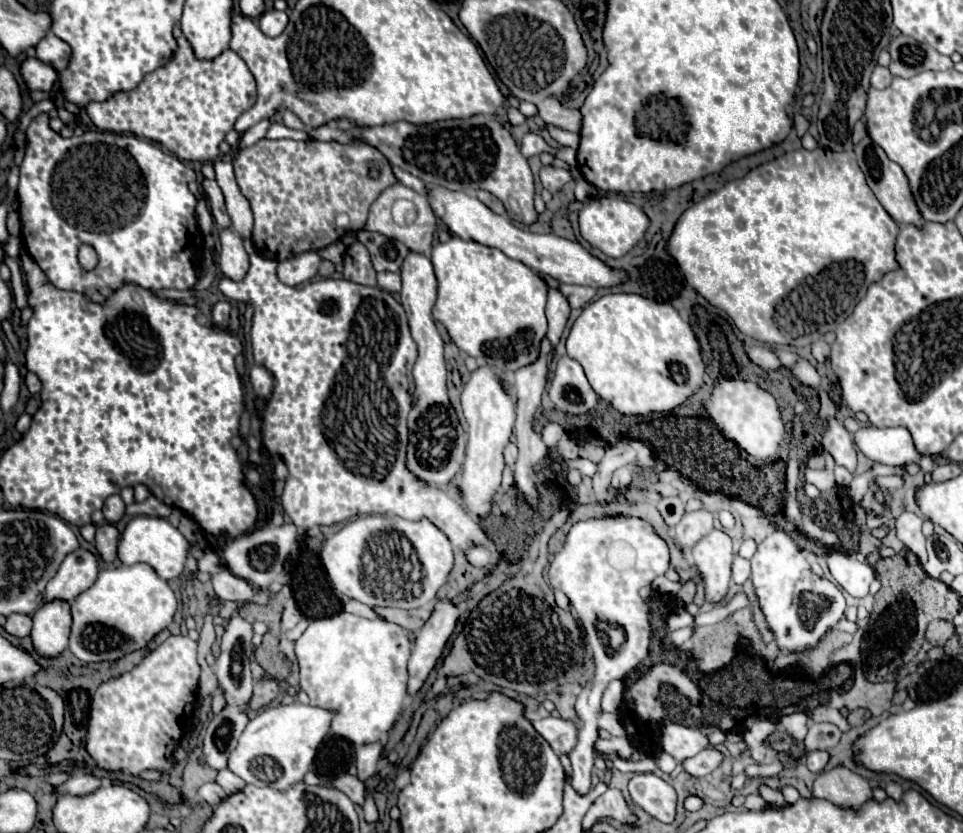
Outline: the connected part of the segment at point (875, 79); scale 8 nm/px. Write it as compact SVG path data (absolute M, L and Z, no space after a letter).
M878 65L878 67L872 71L870 85L872 85L874 89L886 89L890 83L892 83L892 75L890 75L890 71L888 71L886 67L880 67L880 65Z

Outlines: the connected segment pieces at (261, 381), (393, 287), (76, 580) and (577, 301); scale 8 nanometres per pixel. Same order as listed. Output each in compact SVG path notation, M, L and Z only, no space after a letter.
M254 365L250 369L250 383L252 383L252 389L258 397L262 399L270 399L270 393L272 393L272 375L260 367L260 365Z
M390 271L378 273L376 281L378 281L378 287L388 291L388 293L398 293L400 291L400 275L398 273L390 273Z
M76 549L66 555L58 573L48 581L46 601L64 599L72 601L98 579L98 557L86 549Z
M558 285L558 291L568 299L572 309L584 307L596 293L592 287L584 287L584 285Z

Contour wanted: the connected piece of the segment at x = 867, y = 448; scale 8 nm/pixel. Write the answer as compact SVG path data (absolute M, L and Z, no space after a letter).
M860 427L854 433L854 445L868 459L882 465L910 465L922 459L904 427Z

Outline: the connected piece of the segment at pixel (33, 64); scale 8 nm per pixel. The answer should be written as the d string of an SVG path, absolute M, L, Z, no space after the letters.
M24 59L20 63L20 75L30 91L40 89L40 91L50 91L52 85L56 83L56 69L48 67L46 63L40 63L38 59Z

